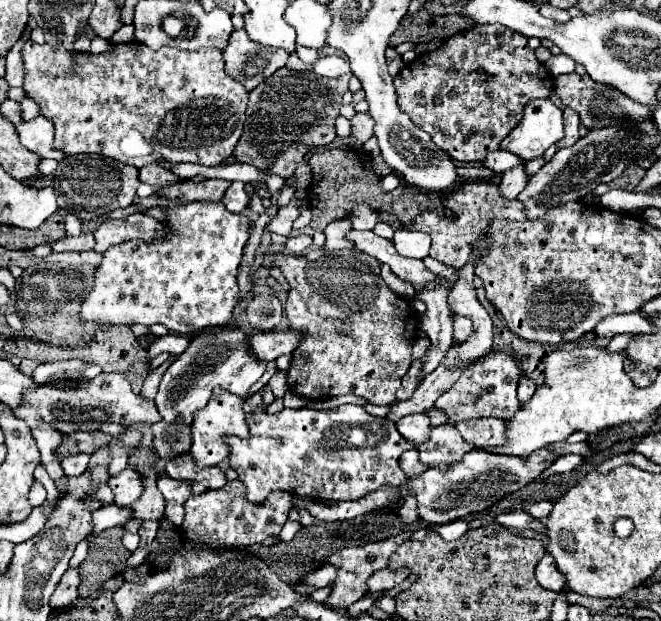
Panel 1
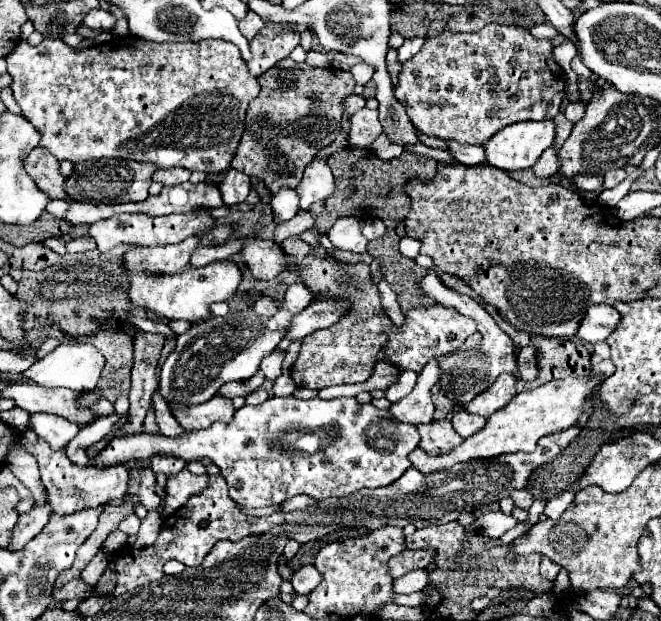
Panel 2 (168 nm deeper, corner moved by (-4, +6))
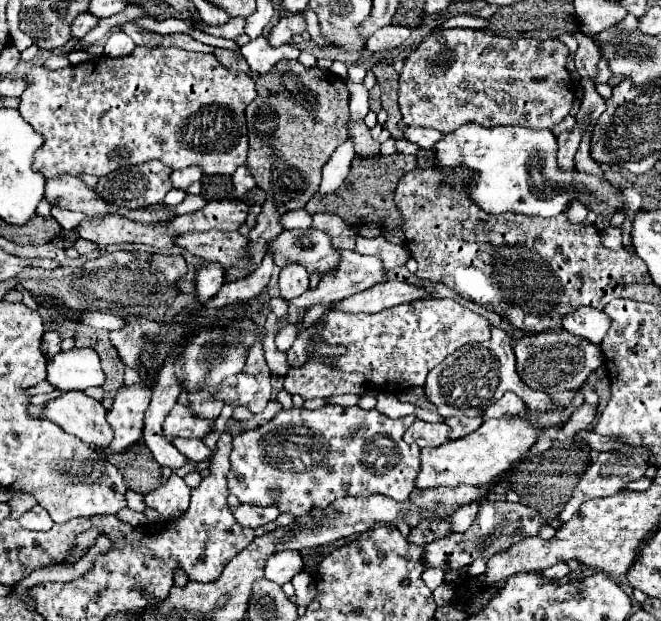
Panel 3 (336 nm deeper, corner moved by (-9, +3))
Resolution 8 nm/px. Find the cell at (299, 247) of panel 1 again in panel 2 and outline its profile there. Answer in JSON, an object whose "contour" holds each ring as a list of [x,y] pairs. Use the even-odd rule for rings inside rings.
{"contour":[[[296,236],[296,238],[286,238],[286,240],[282,242],[282,248],[284,248],[286,254],[290,254],[292,258],[296,258],[296,260],[294,260],[296,266],[300,266],[302,260],[304,260],[304,258],[308,256],[308,252],[312,250],[310,244],[306,244],[304,240],[300,240],[298,236]]]}

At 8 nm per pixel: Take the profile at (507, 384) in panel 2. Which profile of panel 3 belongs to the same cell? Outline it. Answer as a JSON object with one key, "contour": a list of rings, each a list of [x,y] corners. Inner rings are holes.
{"contour":[[[505,393],[499,401],[495,401],[493,405],[489,405],[487,411],[483,413],[485,419],[489,419],[489,417],[499,419],[499,417],[503,417],[503,415],[507,415],[507,417],[527,415],[527,409],[525,409],[523,401],[519,401],[519,397],[517,397],[515,393]]]}

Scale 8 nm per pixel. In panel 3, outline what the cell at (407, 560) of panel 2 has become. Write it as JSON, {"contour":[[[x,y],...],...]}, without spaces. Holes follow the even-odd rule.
{"contour":[[[481,501],[479,503],[479,513],[473,525],[457,535],[451,533],[449,537],[441,537],[429,545],[425,545],[425,565],[427,567],[441,567],[441,569],[461,569],[471,565],[479,557],[493,557],[501,553],[503,549],[509,549],[511,545],[519,543],[525,537],[535,537],[539,535],[539,529],[545,525],[545,519],[539,525],[539,519],[543,519],[535,509],[529,509],[527,505],[521,503],[509,503],[509,501]]]}

